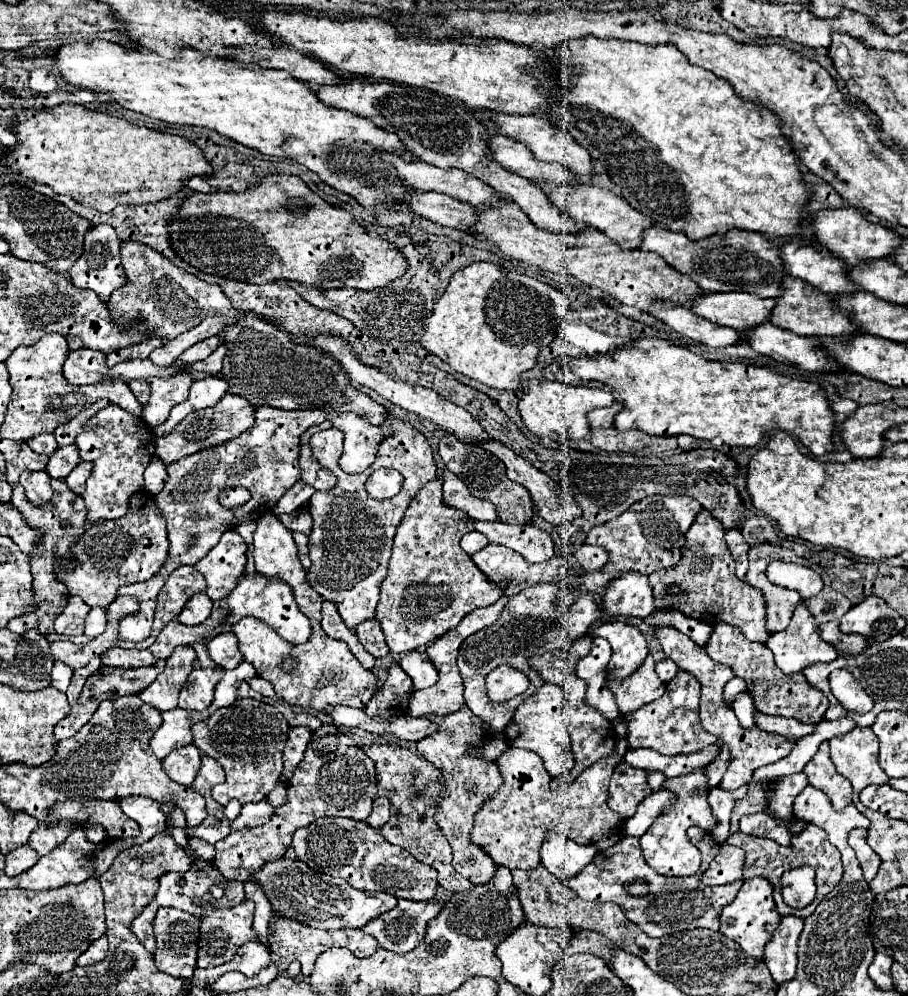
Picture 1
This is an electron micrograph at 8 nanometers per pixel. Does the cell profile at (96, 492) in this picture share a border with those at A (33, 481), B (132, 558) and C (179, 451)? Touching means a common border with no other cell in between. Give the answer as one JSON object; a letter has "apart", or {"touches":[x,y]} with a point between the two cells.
{"A":"apart","B":{"touches":[121,515]},"C":{"touches":[154,443]}}

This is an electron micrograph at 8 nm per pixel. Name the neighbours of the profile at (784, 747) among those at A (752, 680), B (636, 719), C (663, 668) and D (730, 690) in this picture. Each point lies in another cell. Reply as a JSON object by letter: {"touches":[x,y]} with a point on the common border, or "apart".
{"A":{"touches":[717,661]},"B":{"touches":[698,704]},"C":{"touches":[674,662]},"D":{"touches":[723,691]}}

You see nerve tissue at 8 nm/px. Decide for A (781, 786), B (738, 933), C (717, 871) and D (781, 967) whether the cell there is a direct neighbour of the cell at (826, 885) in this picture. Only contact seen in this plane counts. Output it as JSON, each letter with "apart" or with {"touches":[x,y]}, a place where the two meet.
{"A":{"touches":[767,838]},"B":{"touches":[772,890]},"C":{"touches":[744,856]},"D":{"touches":[794,915]}}

